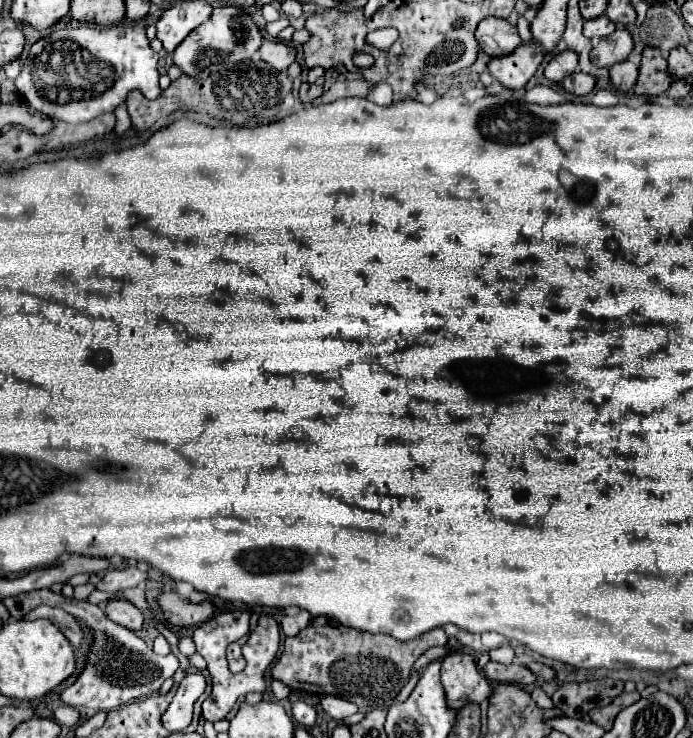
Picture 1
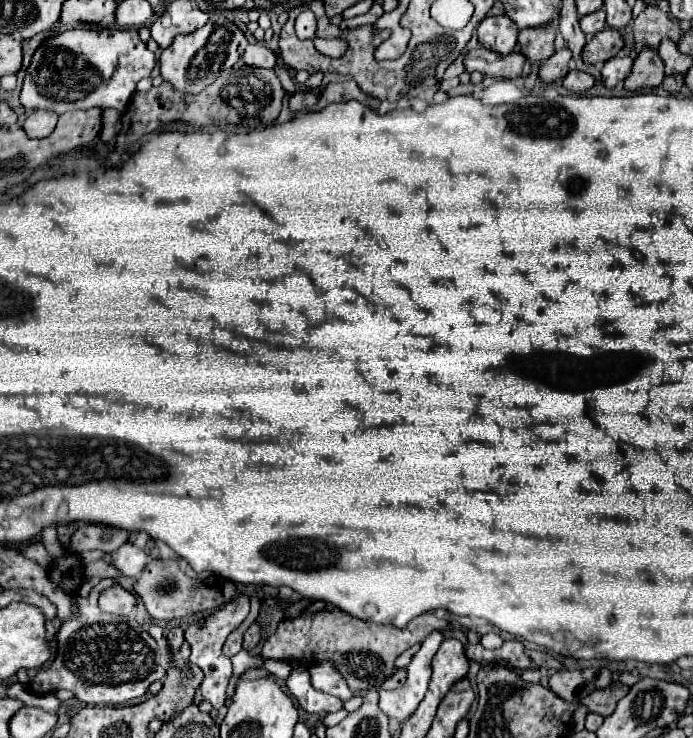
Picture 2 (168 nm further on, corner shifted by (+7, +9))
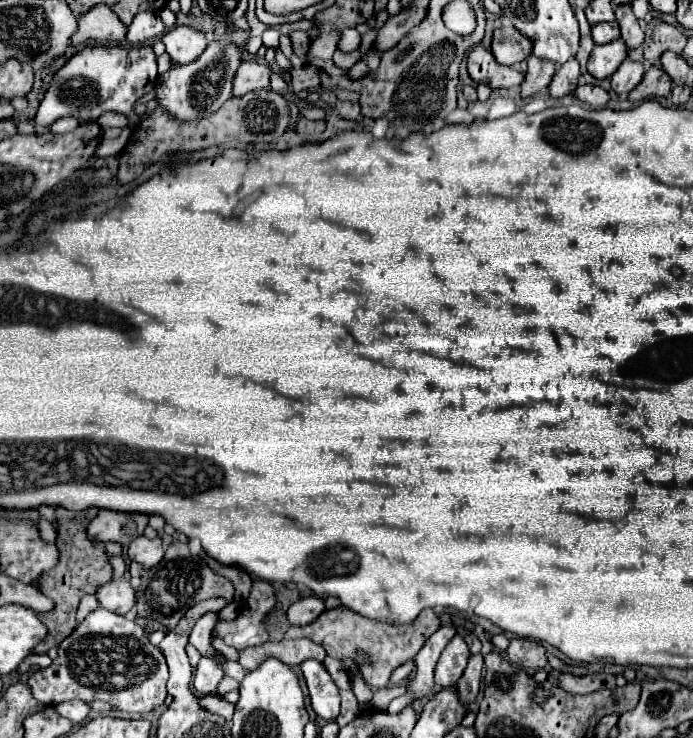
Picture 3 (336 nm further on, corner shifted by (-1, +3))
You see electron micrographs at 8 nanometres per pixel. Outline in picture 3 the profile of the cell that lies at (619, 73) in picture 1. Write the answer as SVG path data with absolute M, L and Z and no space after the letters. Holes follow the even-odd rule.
M624 60L622 66L610 76L612 90L616 94L628 94L642 80L642 76L644 76L644 64L642 62Z

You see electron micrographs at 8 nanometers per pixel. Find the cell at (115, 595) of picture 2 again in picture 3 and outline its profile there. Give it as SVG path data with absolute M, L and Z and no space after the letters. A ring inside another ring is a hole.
M128 580L108 582L106 586L102 586L96 592L96 596L98 596L100 606L114 612L114 614L126 614L136 604L136 592Z

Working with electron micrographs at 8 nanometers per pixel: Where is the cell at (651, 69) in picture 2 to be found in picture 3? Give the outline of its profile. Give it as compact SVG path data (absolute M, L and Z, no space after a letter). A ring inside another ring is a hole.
M652 66L646 70L642 82L630 92L628 100L642 102L646 98L666 98L670 94L670 88L672 88L670 76L660 66Z

